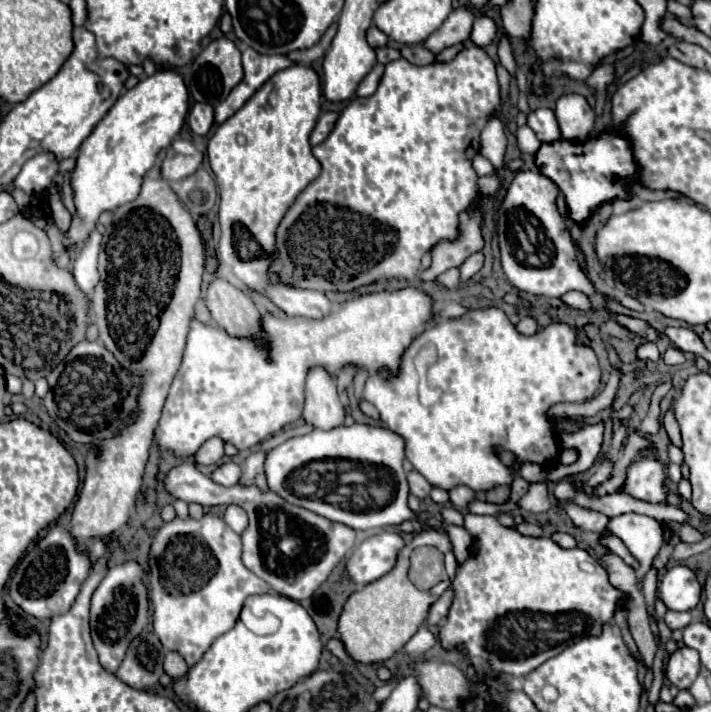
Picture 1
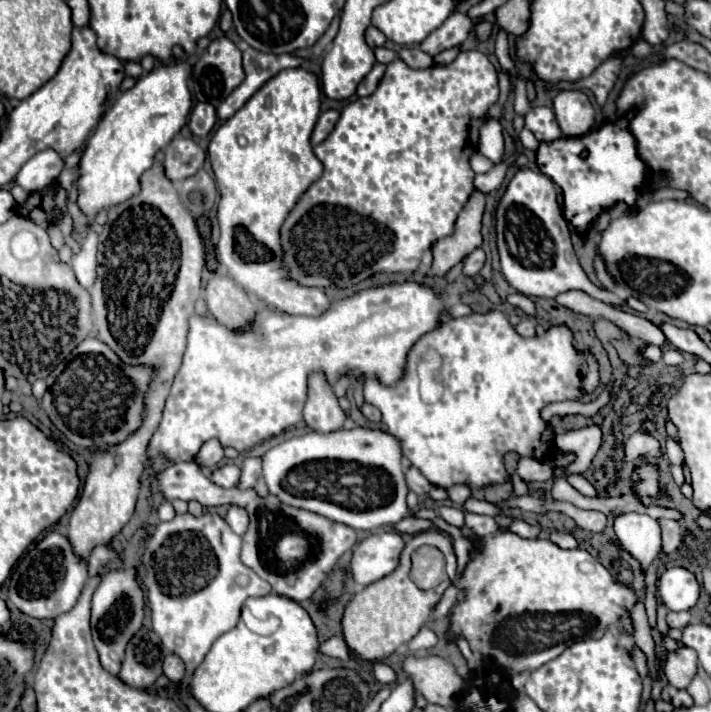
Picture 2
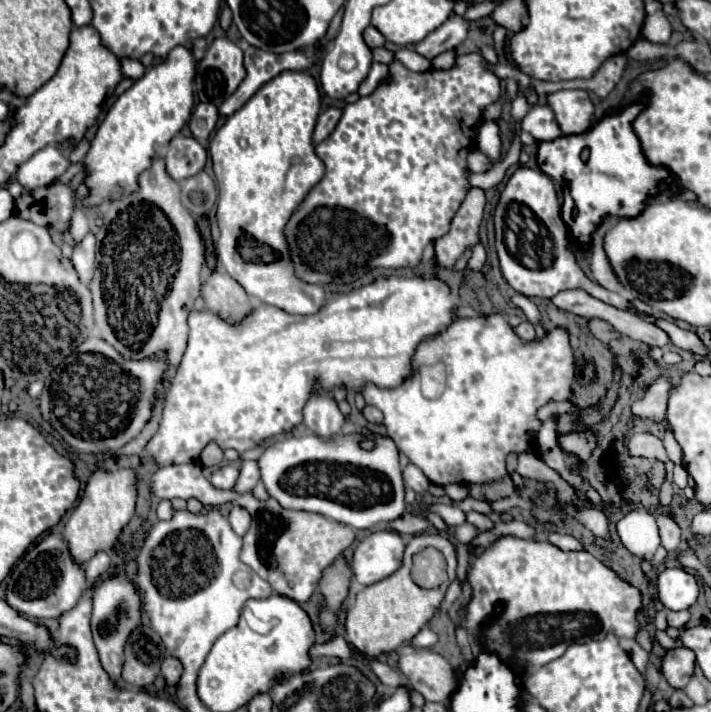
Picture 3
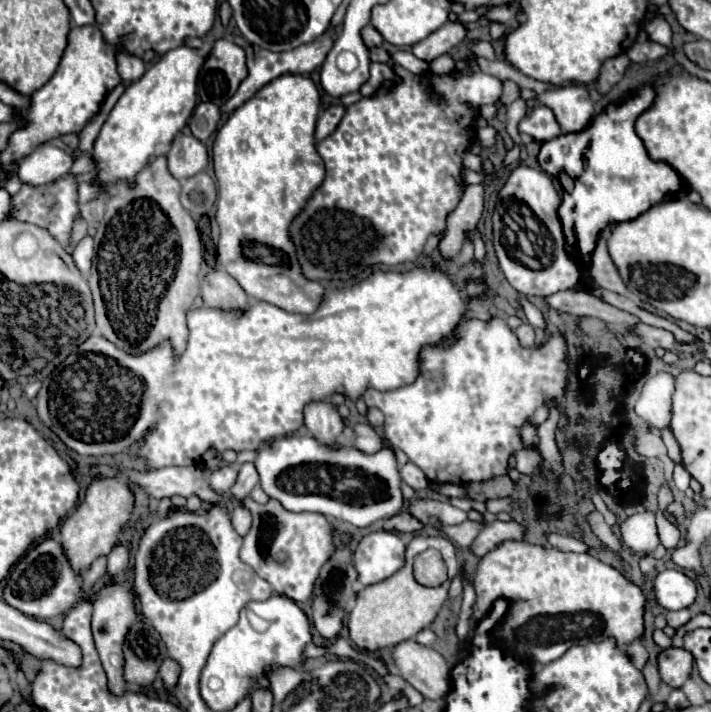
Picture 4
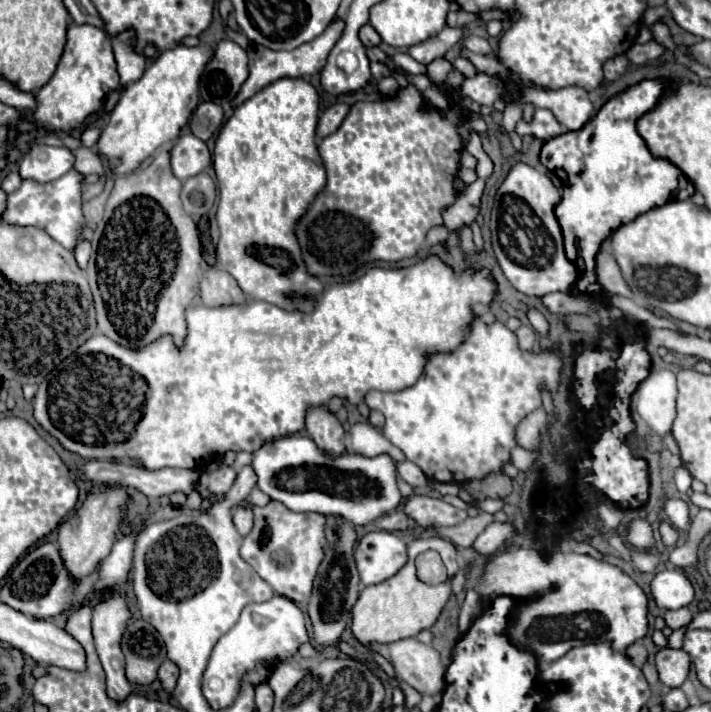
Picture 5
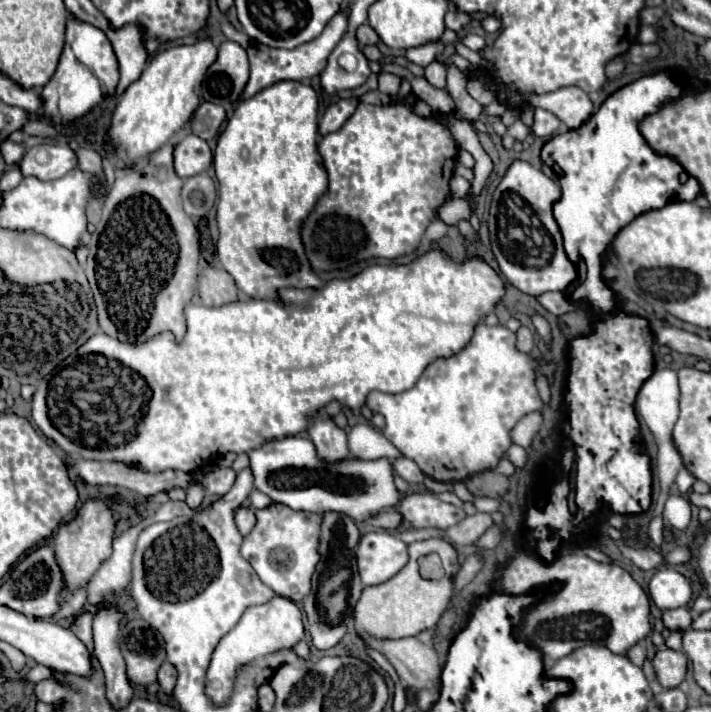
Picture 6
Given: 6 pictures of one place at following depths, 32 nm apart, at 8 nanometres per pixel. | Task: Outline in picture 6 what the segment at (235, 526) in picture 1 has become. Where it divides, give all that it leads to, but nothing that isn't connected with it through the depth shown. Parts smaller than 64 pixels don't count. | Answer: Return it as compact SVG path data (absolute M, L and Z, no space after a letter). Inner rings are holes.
M238 508L236 510L236 526L242 536L246 536L256 524L256 514L254 508Z

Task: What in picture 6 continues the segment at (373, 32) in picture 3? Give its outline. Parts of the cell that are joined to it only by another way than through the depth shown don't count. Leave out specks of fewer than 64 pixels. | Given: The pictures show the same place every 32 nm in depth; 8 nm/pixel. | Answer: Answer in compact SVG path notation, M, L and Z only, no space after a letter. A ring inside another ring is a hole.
M360 24L356 30L356 40L366 46L366 44L376 44L378 42L378 34L368 26L368 24Z

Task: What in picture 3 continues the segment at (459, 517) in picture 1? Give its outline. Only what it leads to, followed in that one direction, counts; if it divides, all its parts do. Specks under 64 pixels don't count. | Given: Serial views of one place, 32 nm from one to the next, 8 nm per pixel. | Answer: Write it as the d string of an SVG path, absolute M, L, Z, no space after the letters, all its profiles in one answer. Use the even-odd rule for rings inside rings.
M430 504L428 510L438 514L448 526L458 526L458 524L466 522L466 514L460 508L452 506L452 504Z

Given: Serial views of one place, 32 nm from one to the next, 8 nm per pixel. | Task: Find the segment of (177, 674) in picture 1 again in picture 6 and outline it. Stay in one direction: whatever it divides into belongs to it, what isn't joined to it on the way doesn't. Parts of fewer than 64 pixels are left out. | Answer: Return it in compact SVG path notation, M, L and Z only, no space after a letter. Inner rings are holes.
M164 662L162 668L158 670L158 684L164 694L172 694L174 686L176 686L176 670L170 662Z

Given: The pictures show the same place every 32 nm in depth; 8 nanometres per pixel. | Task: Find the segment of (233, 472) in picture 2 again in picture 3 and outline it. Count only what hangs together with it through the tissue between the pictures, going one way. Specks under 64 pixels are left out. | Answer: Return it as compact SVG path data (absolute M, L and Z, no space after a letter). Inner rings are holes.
M228 464L228 466L222 466L218 468L212 476L210 476L210 482L214 488L220 488L220 490L230 490L234 484L236 484L236 478L238 478L238 468Z

